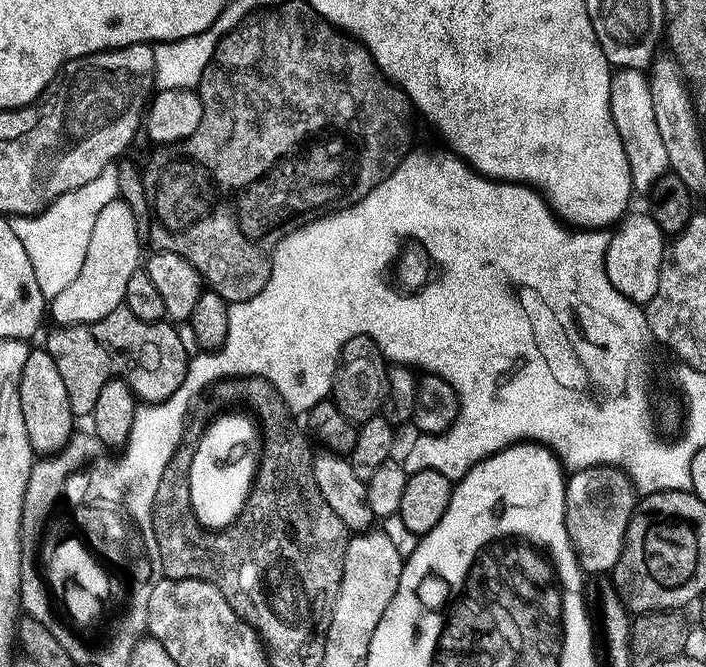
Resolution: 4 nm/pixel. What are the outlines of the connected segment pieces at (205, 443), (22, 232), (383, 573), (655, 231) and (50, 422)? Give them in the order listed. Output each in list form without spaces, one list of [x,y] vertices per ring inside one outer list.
[[[243,411],[217,415],[217,420],[215,417],[203,429],[200,443],[195,445],[192,453],[192,469],[188,479],[192,513],[206,530],[230,529],[243,514],[256,484],[262,455],[261,425],[251,415],[243,416],[240,412]]]
[[[113,166],[98,174],[90,186],[82,186],[82,190],[59,196],[43,210],[37,211],[35,216],[17,216],[11,221],[14,233],[34,264],[38,284],[48,302],[55,300],[58,294],[62,294],[62,290],[66,290],[66,286],[72,285],[78,274],[82,274],[98,216],[102,210],[106,210],[106,206],[110,206],[110,202],[119,199],[119,170]]]
[[[374,530],[355,535],[343,561],[343,580],[333,620],[344,624],[344,632],[340,632],[340,636],[348,636],[348,640],[352,640],[352,624],[360,624],[356,640],[368,640],[368,628],[378,630],[378,622],[382,622],[387,607],[398,592],[406,560],[383,531]]]
[[[629,213],[614,232],[606,256],[607,276],[611,284],[628,300],[646,306],[653,300],[655,287],[640,288],[640,279],[648,280],[659,275],[667,261],[668,240],[653,215]]]
[[[33,350],[22,370],[19,382],[22,418],[26,418],[26,434],[30,434],[33,453],[55,454],[64,448],[74,435],[74,417],[70,394],[59,374],[55,360],[47,350]]]

